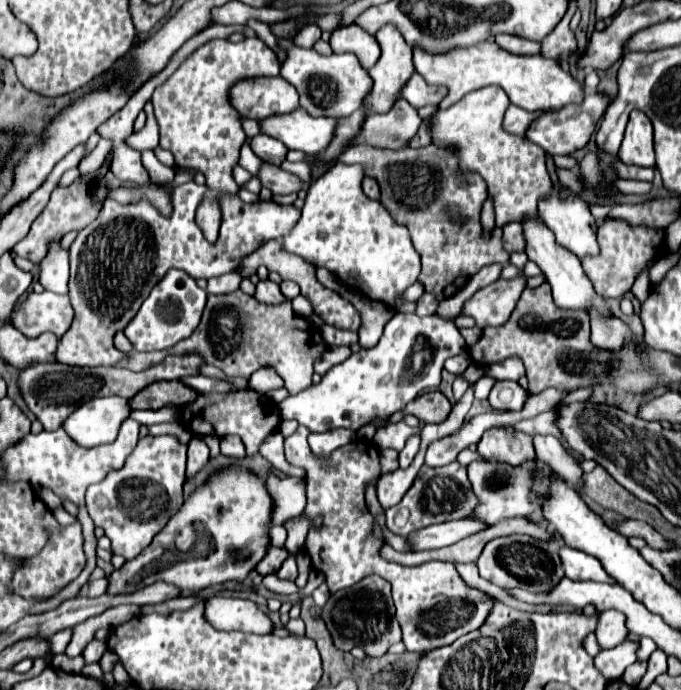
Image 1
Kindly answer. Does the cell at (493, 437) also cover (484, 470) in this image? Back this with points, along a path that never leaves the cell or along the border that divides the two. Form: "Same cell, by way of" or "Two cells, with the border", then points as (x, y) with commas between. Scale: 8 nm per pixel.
Two cells, with the border (483, 458), (489, 459), (490, 461), (508, 462), (510, 465), (515, 466), (523, 464), (525, 460), (532, 460), (535, 458)

